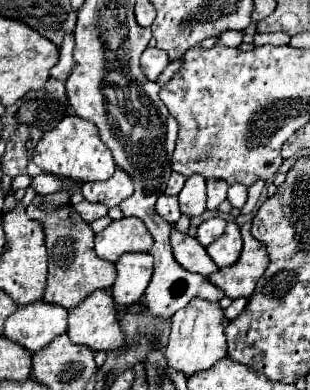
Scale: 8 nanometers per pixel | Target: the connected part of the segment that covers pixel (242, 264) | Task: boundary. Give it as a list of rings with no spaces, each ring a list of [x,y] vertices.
[[[250,223],[242,225],[242,239],[244,239],[244,249],[240,259],[232,267],[220,269],[208,277],[208,281],[218,289],[222,289],[224,295],[230,299],[238,299],[238,297],[248,299],[254,293],[258,279],[264,275],[268,267],[266,245],[258,243],[252,237]]]

